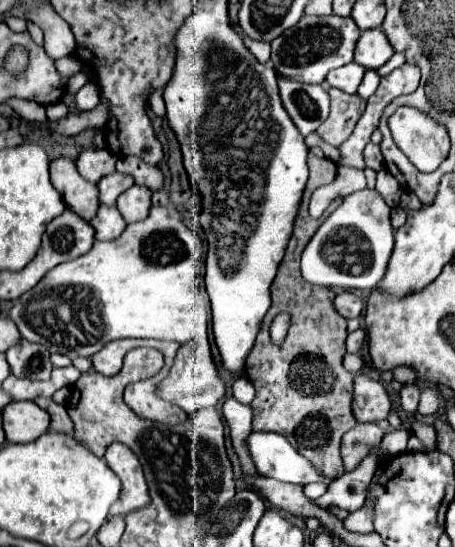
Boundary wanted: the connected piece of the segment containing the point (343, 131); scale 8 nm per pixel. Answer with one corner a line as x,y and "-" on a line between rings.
328,89
328,93
332,109
316,133
330,145
342,145
352,135
360,115
364,113
366,101
360,95
348,95
340,89

